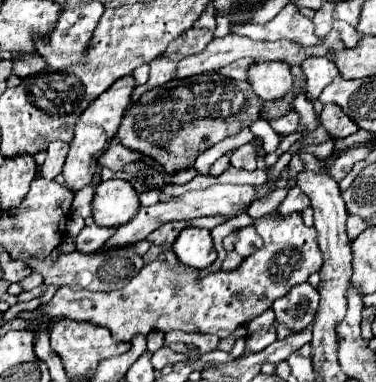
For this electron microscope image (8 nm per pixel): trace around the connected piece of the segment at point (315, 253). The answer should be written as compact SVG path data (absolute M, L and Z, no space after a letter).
M270 213L270 215L256 221L256 231L264 241L262 249L258 249L256 253L246 257L244 263L234 271L218 269L214 273L202 275L200 269L188 267L186 263L178 261L174 267L170 267L168 261L154 259L154 261L146 263L144 269L136 277L132 277L122 289L108 291L108 293L96 293L96 291L84 291L84 289L74 291L70 287L60 287L56 291L56 295L50 299L50 303L46 303L46 307L38 307L36 311L30 311L30 313L20 313L18 317L38 319L38 317L46 315L46 317L52 317L52 319L70 317L70 319L78 319L78 321L90 321L90 323L108 327L112 331L114 339L118 339L118 341L130 341L138 333L142 333L142 335L148 335L152 331L168 333L168 331L174 331L174 329L180 329L180 331L186 331L186 333L194 333L194 331L198 331L198 333L216 333L220 339L224 339L238 325L242 325L248 319L252 319L252 317L260 315L262 311L266 311L274 303L274 299L286 295L286 291L292 285L298 285L298 283L306 281L312 273L320 271L322 265L324 265L324 255L322 255L322 251L318 247L318 241L316 241L318 231L314 227L306 227L302 223L300 213L292 213L288 217L280 217L276 213Z

